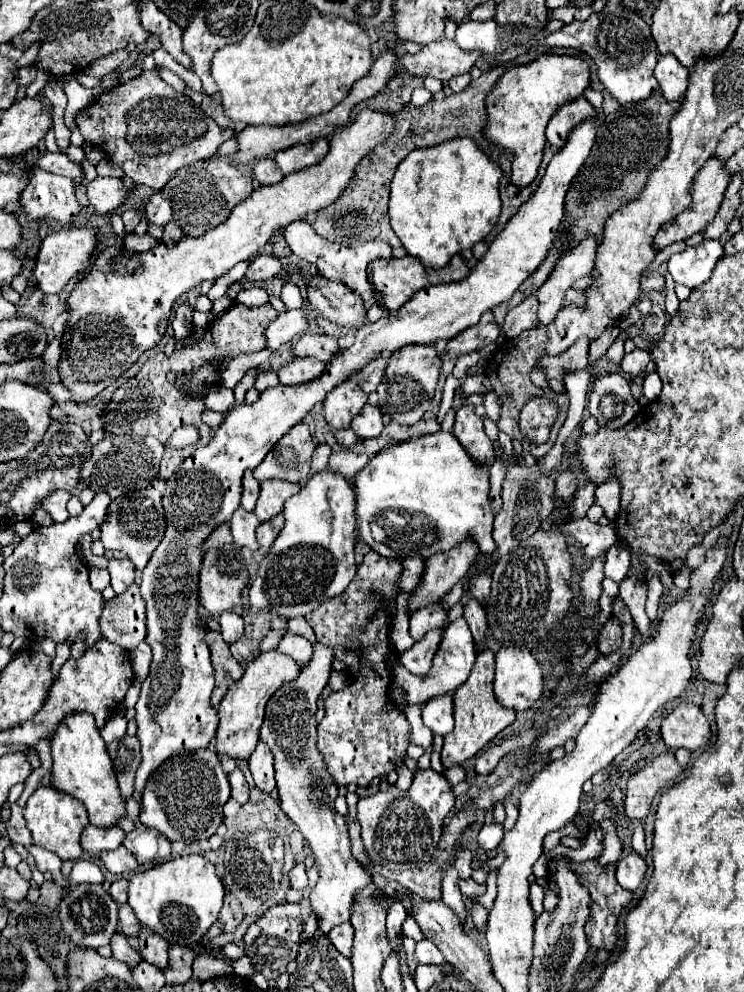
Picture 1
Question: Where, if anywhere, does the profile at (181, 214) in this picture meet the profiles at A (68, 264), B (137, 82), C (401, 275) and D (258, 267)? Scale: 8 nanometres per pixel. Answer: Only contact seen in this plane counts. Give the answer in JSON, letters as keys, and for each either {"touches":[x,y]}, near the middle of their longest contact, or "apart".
{"A":"apart","B":{"touches":[181,168]},"C":"apart","D":"apart"}

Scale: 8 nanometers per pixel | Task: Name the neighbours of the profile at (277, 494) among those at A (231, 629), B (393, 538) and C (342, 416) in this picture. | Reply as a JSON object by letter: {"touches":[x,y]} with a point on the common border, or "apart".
{"A":"apart","B":"apart","C":"apart"}

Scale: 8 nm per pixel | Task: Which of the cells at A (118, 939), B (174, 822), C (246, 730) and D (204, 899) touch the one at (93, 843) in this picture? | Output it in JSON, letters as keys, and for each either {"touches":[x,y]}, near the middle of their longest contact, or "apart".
{"A":"apart","B":"apart","C":"apart","D":"apart"}

